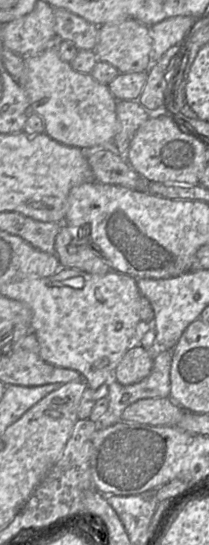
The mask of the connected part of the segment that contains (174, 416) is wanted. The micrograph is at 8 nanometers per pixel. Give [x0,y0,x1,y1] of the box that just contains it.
[122,397,184,426]

